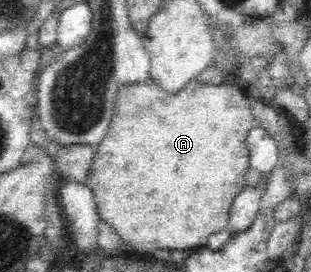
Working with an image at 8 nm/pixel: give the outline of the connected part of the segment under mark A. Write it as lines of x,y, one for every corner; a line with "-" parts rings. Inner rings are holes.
151,77
146,81
128,83
120,87
114,106
114,119
112,125
106,132
104,141
97,145
97,150
90,165
88,186
92,189
95,198
95,205
99,217
103,221
108,221
112,229
132,247
133,253
152,254
157,249
179,250
206,247
211,235
218,231
228,230
229,214
236,195
245,187
244,174
250,168
249,151
246,149
246,137
250,128
256,127
256,121
249,108
249,97
244,93
241,86
236,81
225,81
222,85
212,85
198,83
190,80
179,92
168,93
160,84

